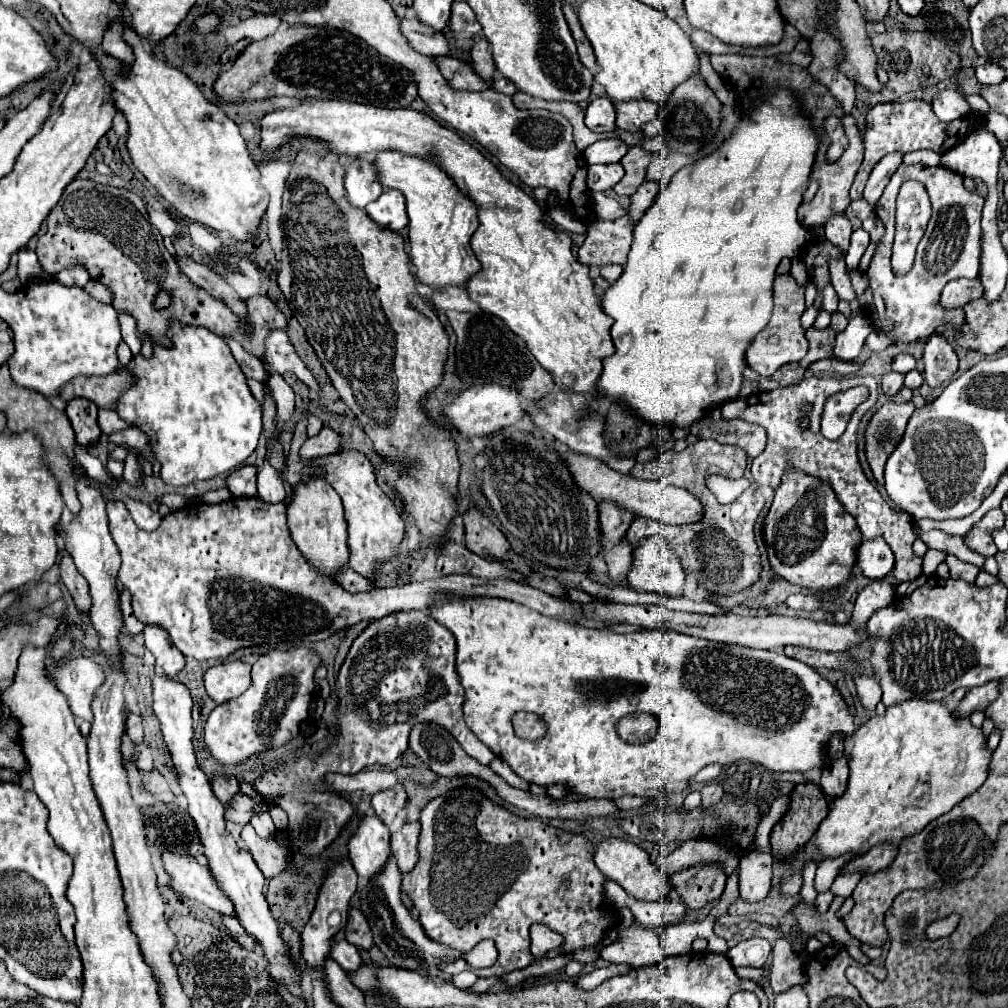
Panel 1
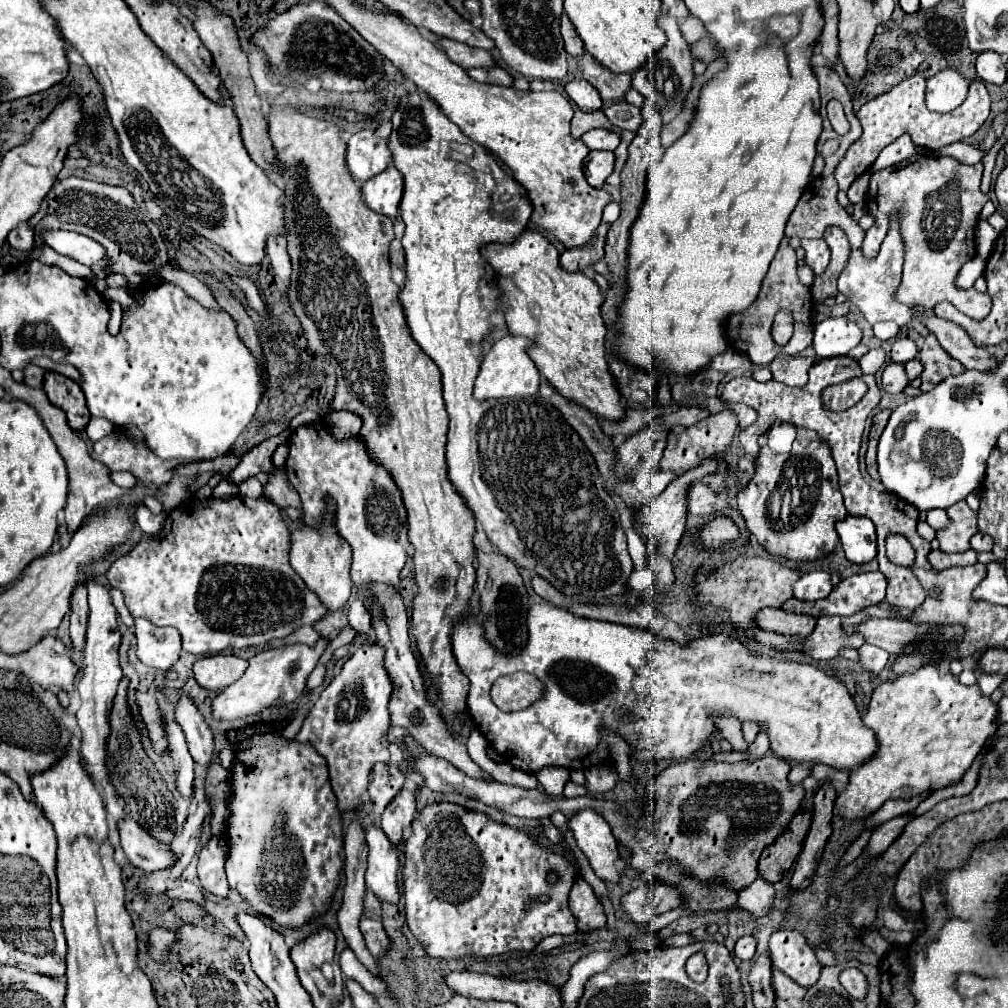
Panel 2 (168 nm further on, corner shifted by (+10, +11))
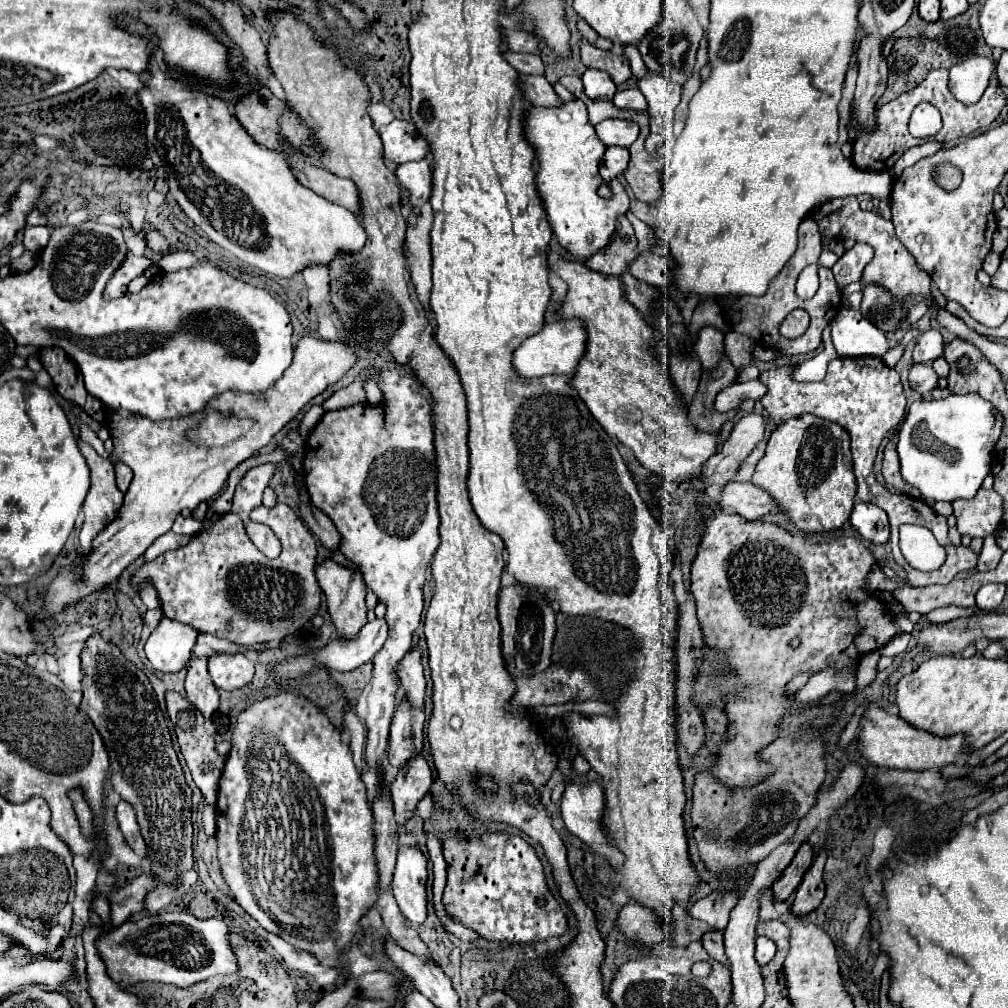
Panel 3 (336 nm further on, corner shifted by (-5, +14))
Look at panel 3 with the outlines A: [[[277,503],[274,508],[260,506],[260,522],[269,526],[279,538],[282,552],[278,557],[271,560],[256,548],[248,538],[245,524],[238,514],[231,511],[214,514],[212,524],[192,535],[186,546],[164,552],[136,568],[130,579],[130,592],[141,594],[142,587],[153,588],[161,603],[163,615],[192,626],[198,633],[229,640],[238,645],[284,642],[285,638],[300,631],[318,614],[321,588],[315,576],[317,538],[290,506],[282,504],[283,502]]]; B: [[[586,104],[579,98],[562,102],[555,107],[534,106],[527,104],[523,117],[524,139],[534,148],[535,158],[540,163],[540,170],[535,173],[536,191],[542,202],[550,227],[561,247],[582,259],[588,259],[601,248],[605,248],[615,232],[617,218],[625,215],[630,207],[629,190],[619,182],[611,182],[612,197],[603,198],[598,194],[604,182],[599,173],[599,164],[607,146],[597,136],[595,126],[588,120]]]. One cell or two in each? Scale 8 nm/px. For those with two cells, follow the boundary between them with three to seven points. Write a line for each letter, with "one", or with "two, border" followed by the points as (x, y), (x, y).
A: one
B: one

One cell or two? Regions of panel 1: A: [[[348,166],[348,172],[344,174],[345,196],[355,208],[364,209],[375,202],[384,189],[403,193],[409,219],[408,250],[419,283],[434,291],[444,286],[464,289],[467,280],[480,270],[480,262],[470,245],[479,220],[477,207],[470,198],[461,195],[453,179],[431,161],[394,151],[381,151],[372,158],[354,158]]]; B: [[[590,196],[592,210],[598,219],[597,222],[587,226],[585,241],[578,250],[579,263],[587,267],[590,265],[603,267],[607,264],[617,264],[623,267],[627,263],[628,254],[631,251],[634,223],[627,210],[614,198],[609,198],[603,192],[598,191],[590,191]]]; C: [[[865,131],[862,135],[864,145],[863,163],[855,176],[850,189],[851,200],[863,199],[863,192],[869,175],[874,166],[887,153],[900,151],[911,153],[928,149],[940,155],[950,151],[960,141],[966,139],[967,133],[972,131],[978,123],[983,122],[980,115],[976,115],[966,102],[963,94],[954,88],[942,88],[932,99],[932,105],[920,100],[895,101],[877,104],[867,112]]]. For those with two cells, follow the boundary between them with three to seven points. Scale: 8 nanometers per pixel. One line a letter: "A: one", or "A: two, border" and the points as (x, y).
A: two, border (372, 158), (371, 166), (374, 169), (378, 182), (384, 188)
B: two, border (627, 212), (612, 219), (598, 219)
C: two, border (932, 105), (931, 108), (934, 114), (944, 122), (956, 120), (972, 112)

